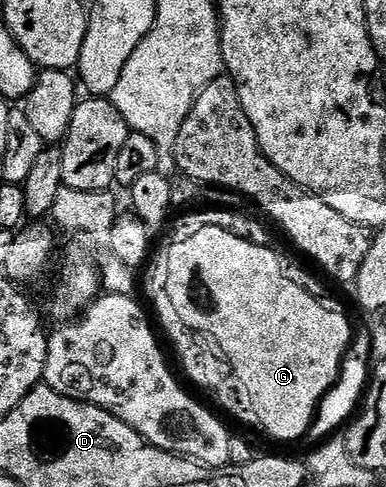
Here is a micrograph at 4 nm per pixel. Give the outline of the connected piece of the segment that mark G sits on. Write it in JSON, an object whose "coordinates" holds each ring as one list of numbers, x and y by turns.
{"coordinates":[[205,226,203,230,195,230,187,238,175,241,169,249,172,252,170,257,170,295,173,297,178,312,182,314,182,318,185,318,186,322,190,322,190,325,198,326,200,330,210,330,210,334,215,334,218,342,222,342,222,346,226,346,226,354,230,354,230,358,234,358,234,366,238,366,238,374,242,374,246,386,250,386,250,391,256,395,258,414,262,414,262,422,266,422,265,433,269,437,279,438,282,442,294,442,297,438,302,437,305,439,322,398,338,379,342,359,351,344,352,329,350,330,350,322,346,319,341,304,308,271,301,270,296,263,289,262,284,255,277,254,277,249,260,248,256,244,248,244,248,240,240,240,240,236,232,236,232,232,224,232,224,228]]}

